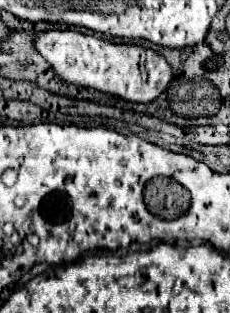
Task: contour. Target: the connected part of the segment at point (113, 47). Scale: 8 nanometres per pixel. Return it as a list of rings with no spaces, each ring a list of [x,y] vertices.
[[[49,29],[33,35],[33,47],[51,63],[63,81],[117,95],[133,103],[151,103],[169,87],[173,79],[173,71],[165,57],[141,45],[111,43],[103,37],[93,37],[69,29]]]

